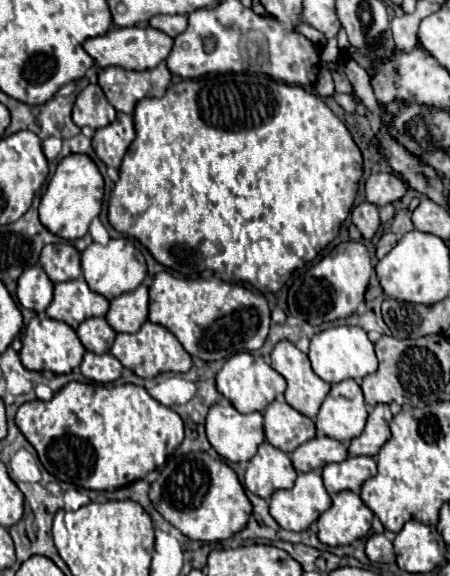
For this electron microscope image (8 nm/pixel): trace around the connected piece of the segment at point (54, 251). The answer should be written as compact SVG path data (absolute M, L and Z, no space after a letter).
M72 243L46 245L40 253L40 263L54 283L78 279L82 275L80 253Z

